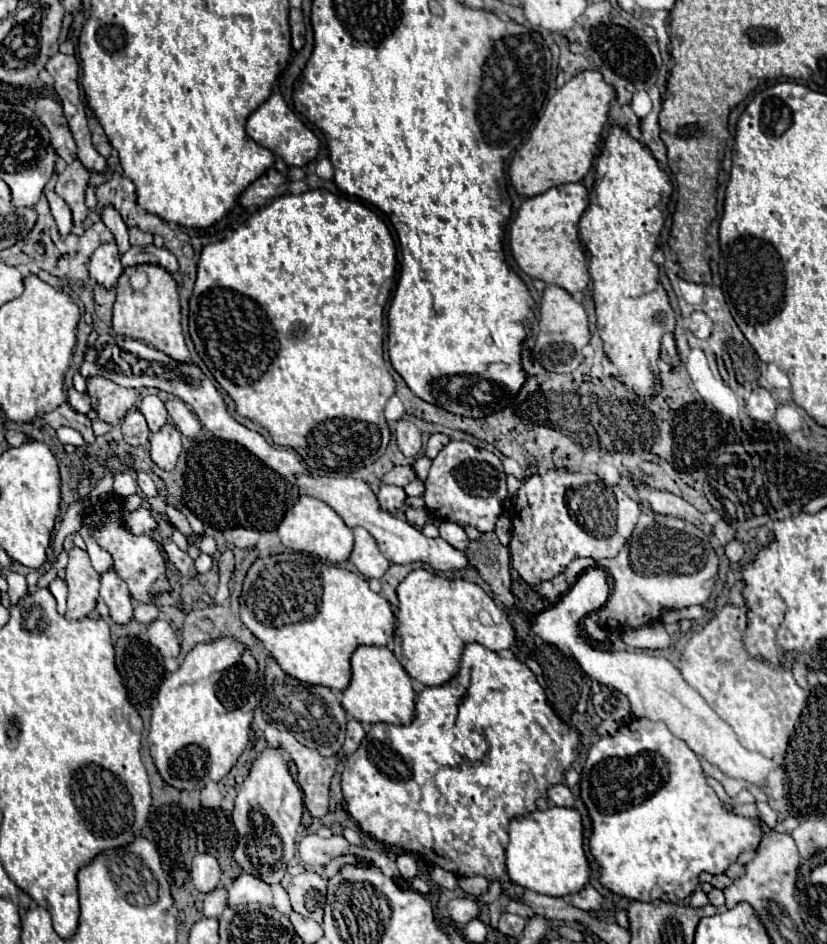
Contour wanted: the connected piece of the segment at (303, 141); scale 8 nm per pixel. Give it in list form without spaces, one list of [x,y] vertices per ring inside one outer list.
[[[274,93],[250,115],[246,131],[258,145],[280,155],[290,167],[294,167],[294,165],[302,167],[302,165],[310,163],[312,159],[316,159],[316,155],[320,151],[320,139],[314,135],[314,131],[310,127],[306,127],[302,123],[300,117],[296,117],[296,113],[288,107],[288,103],[284,101],[284,97],[280,93]]]

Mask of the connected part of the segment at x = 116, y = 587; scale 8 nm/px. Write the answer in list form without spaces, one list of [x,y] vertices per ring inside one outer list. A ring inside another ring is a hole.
[[[110,569],[102,575],[102,587],[100,587],[100,597],[104,599],[104,603],[110,607],[110,617],[116,623],[128,623],[132,617],[132,597],[130,591],[126,587],[126,581],[120,579],[120,575]]]

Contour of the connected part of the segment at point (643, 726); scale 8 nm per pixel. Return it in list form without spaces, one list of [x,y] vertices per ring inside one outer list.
[[[634,719],[614,737],[600,737],[590,747],[580,791],[592,817],[594,833],[590,837],[590,851],[600,863],[600,881],[612,893],[628,899],[678,903],[692,895],[702,871],[712,875],[726,873],[728,865],[734,863],[740,853],[756,847],[762,839],[762,819],[742,817],[730,811],[706,783],[696,753],[690,751],[682,739],[672,735],[664,723],[650,719]]]

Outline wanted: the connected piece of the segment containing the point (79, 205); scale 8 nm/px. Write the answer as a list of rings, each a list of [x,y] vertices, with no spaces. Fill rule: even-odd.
[[[74,159],[60,175],[56,181],[56,195],[60,195],[74,217],[74,223],[82,223],[88,215],[88,207],[84,203],[86,187],[90,181],[90,169],[84,167],[78,159]]]

